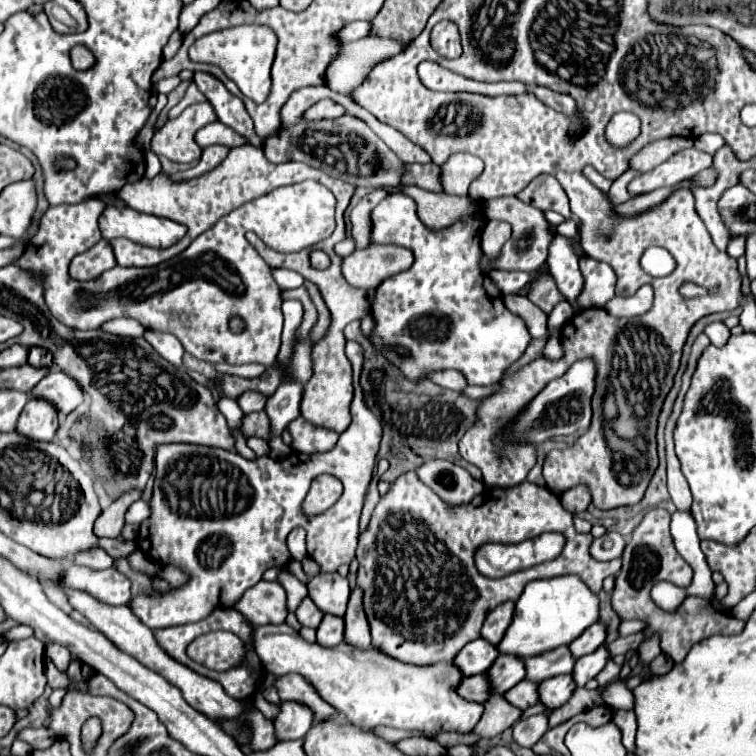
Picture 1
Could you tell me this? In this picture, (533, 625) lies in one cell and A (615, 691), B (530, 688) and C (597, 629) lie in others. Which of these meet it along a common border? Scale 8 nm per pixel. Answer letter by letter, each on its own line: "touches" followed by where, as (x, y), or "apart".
A: apart
B: apart
C: touches (583, 632)

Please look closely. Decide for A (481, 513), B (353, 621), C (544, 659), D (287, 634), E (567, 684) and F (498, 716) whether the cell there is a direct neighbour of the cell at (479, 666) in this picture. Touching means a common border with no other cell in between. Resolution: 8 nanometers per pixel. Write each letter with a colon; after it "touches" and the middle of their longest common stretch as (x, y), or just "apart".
A: touches (464, 647)
B: apart
C: apart
D: touches (459, 667)
E: apart
F: apart

